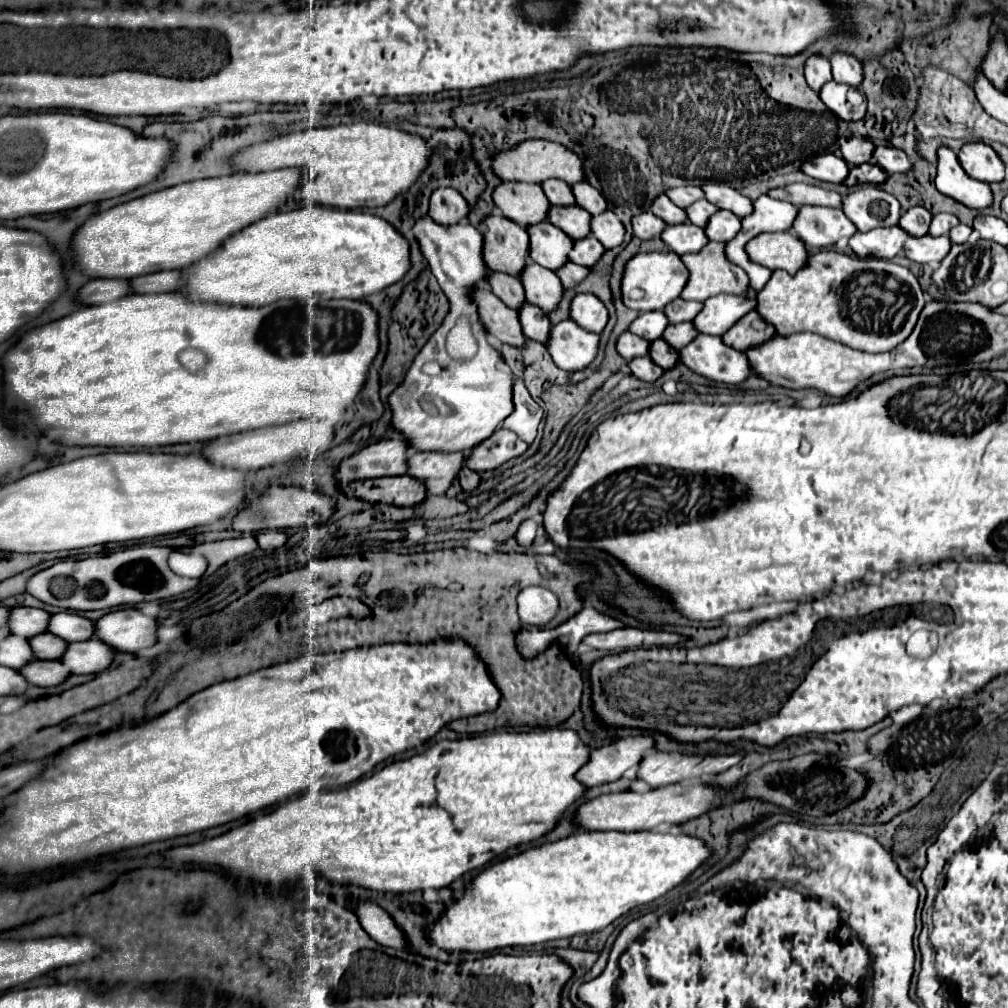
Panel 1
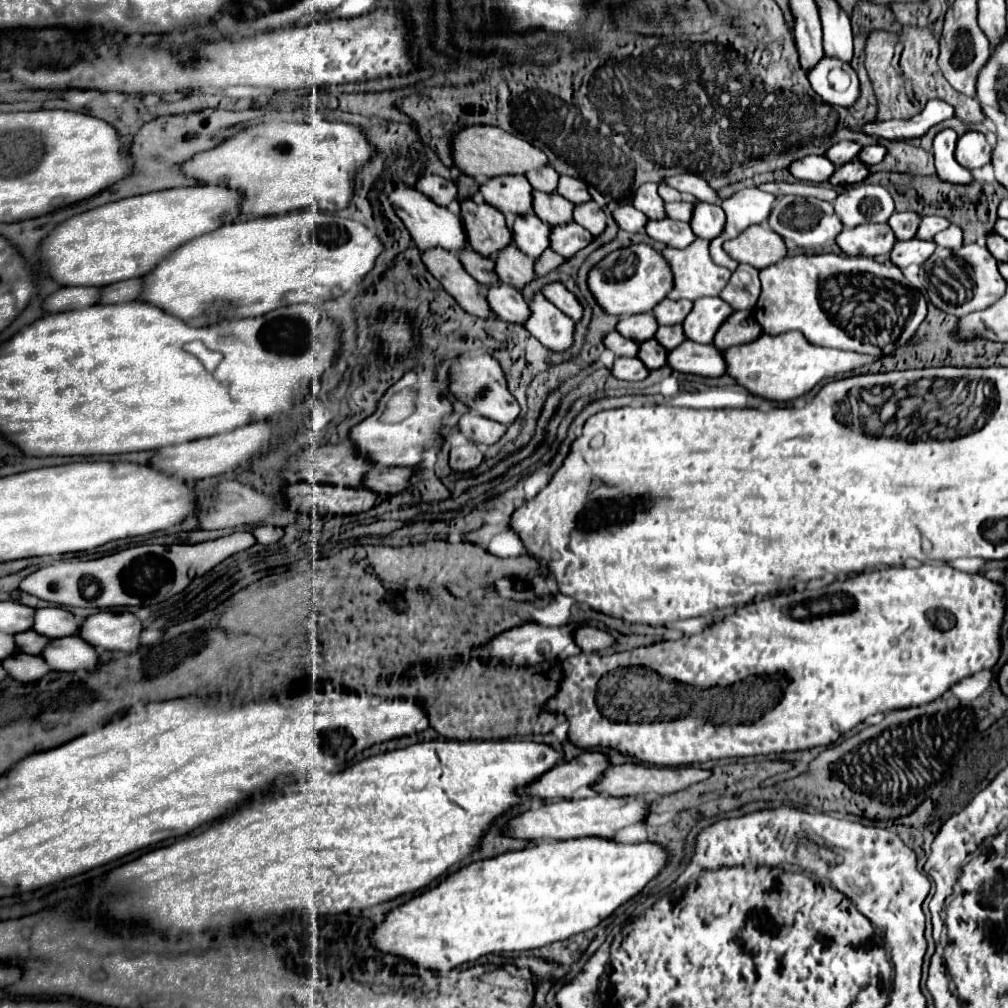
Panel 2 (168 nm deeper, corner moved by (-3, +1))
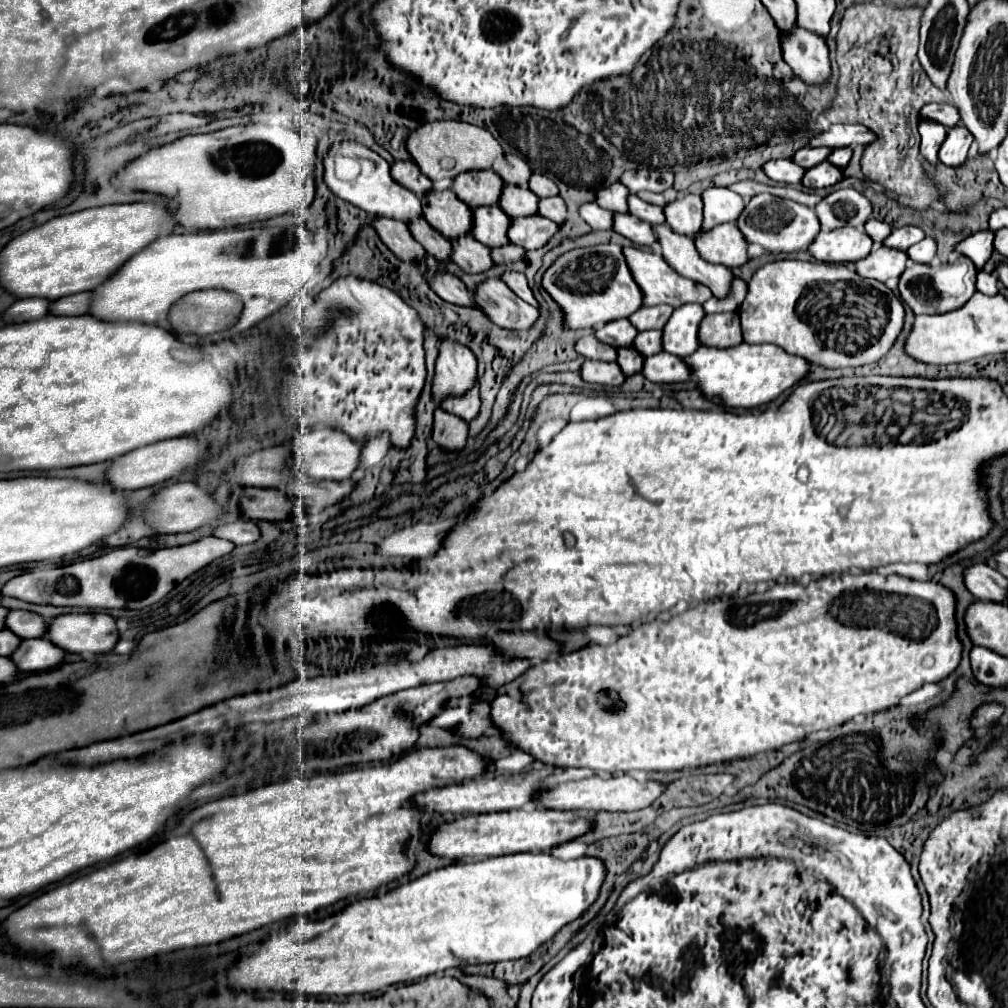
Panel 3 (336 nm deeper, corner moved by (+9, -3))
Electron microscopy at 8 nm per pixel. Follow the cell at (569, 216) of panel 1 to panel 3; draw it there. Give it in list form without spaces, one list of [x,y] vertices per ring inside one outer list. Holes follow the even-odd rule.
[[[505,183],[503,189],[501,189],[501,195],[499,195],[499,207],[509,215],[509,217],[523,217],[523,215],[533,215],[537,213],[535,207],[537,207],[539,199],[535,193],[531,193],[527,187],[517,187],[517,185],[509,185]]]

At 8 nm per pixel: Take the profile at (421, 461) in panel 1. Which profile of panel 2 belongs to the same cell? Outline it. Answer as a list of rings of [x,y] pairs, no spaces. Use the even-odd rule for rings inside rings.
[[[375,465],[371,475],[363,481],[365,487],[373,487],[373,491],[387,491],[391,495],[405,491],[411,485],[411,477],[415,475],[415,467],[383,467]]]

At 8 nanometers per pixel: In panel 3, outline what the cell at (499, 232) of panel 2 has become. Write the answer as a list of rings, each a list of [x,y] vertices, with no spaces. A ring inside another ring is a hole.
[[[427,191],[421,199],[423,219],[447,239],[469,233],[471,209],[453,191]]]

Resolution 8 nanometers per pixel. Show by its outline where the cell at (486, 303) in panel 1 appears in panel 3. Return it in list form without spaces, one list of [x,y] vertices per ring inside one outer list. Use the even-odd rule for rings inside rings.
[[[373,217],[373,227],[379,233],[381,241],[403,261],[415,263],[419,255],[425,255],[425,249],[419,247],[419,243],[409,233],[407,225],[397,219],[389,217]]]

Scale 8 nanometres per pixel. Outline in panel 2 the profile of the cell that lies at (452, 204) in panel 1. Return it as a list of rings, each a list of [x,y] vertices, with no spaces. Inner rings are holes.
[[[425,175],[423,179],[417,181],[415,187],[417,187],[417,191],[427,195],[433,203],[437,203],[441,207],[447,207],[449,203],[453,203],[457,199],[457,185],[453,181],[437,177],[437,175]]]

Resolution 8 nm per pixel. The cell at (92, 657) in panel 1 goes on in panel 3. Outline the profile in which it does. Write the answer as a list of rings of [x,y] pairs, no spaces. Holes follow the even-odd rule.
[[[39,637],[39,639],[23,639],[17,651],[11,655],[11,661],[23,673],[41,673],[59,667],[63,655],[65,651],[59,651],[59,647]]]

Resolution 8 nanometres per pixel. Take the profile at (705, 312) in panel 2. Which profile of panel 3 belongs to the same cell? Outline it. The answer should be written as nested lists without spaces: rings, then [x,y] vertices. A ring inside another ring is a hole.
[[[683,305],[675,309],[663,327],[663,351],[677,357],[695,353],[699,347],[697,331],[703,313],[705,311],[701,305]]]

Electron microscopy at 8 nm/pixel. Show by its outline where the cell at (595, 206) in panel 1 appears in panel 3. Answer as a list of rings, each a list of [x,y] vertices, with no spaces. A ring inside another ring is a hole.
[[[533,173],[529,177],[529,183],[527,187],[537,195],[537,197],[553,197],[553,195],[559,195],[559,189],[555,187],[555,183],[551,179],[547,179],[545,175],[539,175],[539,173]]]

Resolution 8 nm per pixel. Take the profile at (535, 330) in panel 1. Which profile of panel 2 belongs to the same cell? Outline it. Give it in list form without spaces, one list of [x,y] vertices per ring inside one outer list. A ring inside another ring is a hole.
[[[501,283],[501,285],[489,287],[487,299],[489,299],[493,311],[497,313],[497,317],[503,321],[523,325],[531,317],[529,301],[521,295],[521,291],[517,291],[511,285]]]

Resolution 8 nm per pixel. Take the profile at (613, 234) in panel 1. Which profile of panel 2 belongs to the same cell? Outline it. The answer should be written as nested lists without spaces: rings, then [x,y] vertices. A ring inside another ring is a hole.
[[[595,201],[581,203],[581,205],[575,205],[575,223],[579,223],[591,235],[597,237],[607,229],[607,215]]]

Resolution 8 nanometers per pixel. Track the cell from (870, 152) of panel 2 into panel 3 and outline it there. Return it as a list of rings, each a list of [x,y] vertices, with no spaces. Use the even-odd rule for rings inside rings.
[[[849,147],[847,149],[833,149],[831,155],[827,157],[827,161],[833,163],[835,167],[839,167],[839,169],[845,167],[849,163],[849,159],[851,159],[851,149]]]

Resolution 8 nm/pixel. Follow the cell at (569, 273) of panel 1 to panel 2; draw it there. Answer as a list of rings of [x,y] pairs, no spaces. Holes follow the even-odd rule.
[[[545,249],[545,253],[543,253],[539,259],[535,259],[535,261],[537,261],[537,273],[539,273],[539,275],[547,275],[547,273],[559,269],[559,265],[565,263],[565,259],[559,257],[559,255],[557,255],[555,251],[551,251],[551,249]]]

